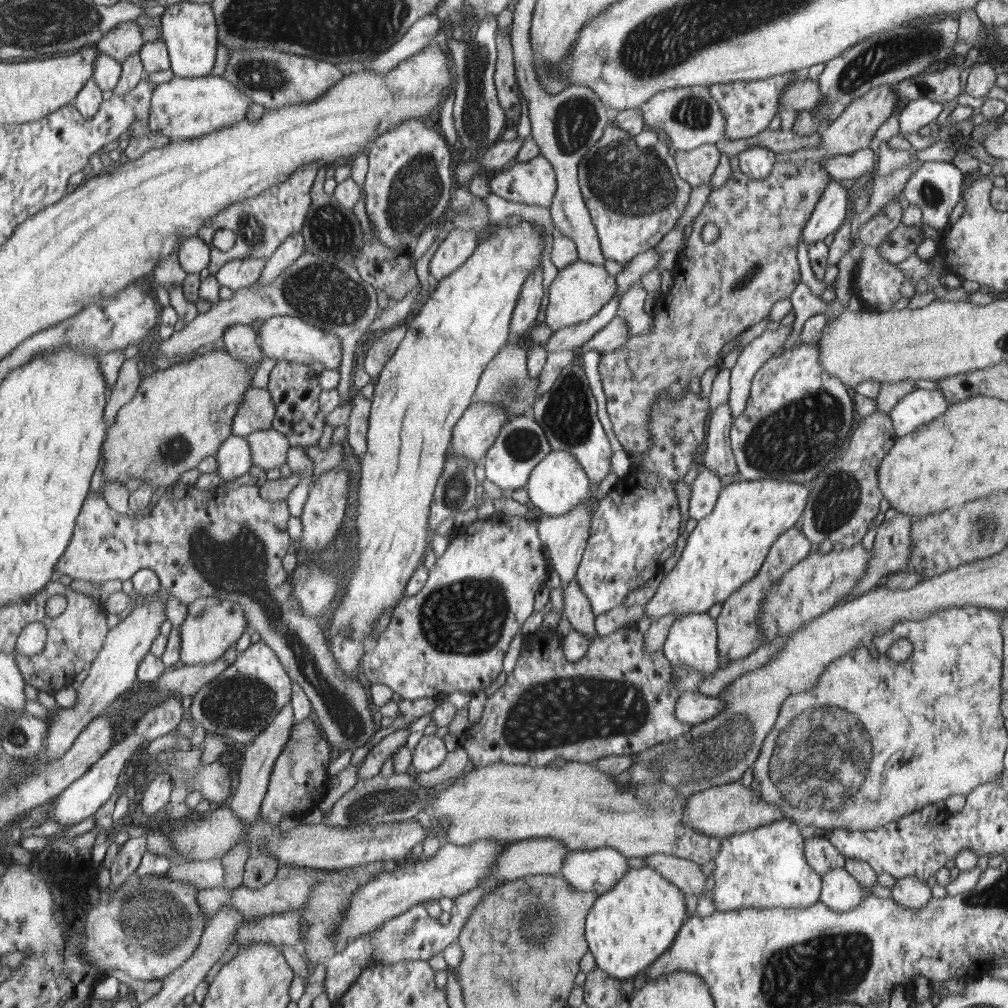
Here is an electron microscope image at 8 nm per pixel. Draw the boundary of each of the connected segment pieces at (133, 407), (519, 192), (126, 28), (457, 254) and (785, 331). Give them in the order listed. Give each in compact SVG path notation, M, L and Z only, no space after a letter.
M227 349L207 352L203 356L190 358L174 366L163 365L140 381L136 395L124 404L118 413L114 425L108 428L106 441L102 448L103 482L126 484L128 478L150 480L152 485L169 487L176 483L182 474L196 469L202 461L215 455L222 444L233 436L234 417L249 392L256 369L237 362Z
M541 154L526 162L516 162L508 170L497 171L488 183L491 192L504 200L544 208L549 208L557 192L556 171Z
M135 22L118 25L113 32L106 33L106 36L96 44L101 52L110 55L119 63L129 60L134 53L140 54L144 46L142 32Z
M453 229L434 252L430 260L430 275L440 281L453 274L470 258L478 244L479 240L473 231Z
M780 325L776 330L766 329L742 349L730 374L730 394L727 402L732 418L735 419L744 412L756 372L773 358L776 350L783 346L791 332L792 325Z

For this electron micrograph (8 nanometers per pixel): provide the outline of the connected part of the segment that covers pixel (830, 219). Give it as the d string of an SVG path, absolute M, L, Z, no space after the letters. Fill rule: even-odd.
M831 179L826 190L816 204L811 218L802 230L801 238L805 245L824 241L830 234L835 234L846 220L848 202L847 182Z

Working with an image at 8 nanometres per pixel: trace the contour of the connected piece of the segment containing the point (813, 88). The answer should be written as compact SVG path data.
M805 76L796 82L790 82L781 96L781 109L792 108L796 111L811 110L822 104L822 93L818 89L818 80Z

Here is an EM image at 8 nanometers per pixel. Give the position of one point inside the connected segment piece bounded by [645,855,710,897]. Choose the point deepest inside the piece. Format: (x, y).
(686, 874)

